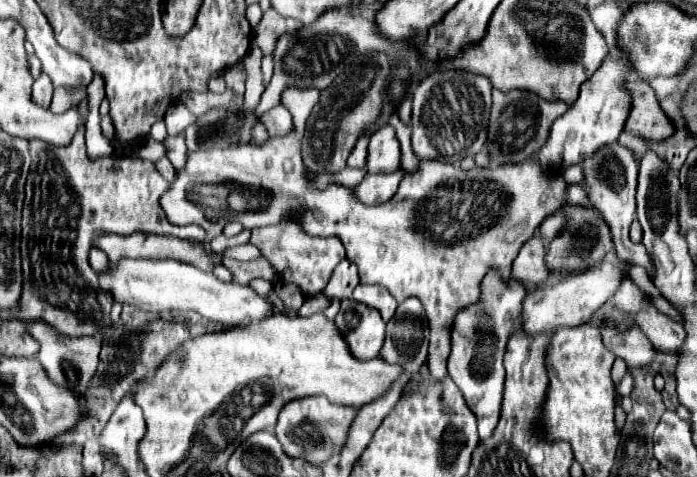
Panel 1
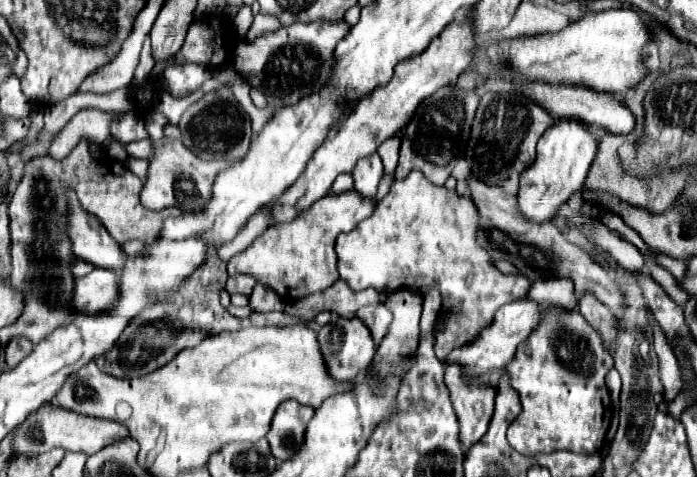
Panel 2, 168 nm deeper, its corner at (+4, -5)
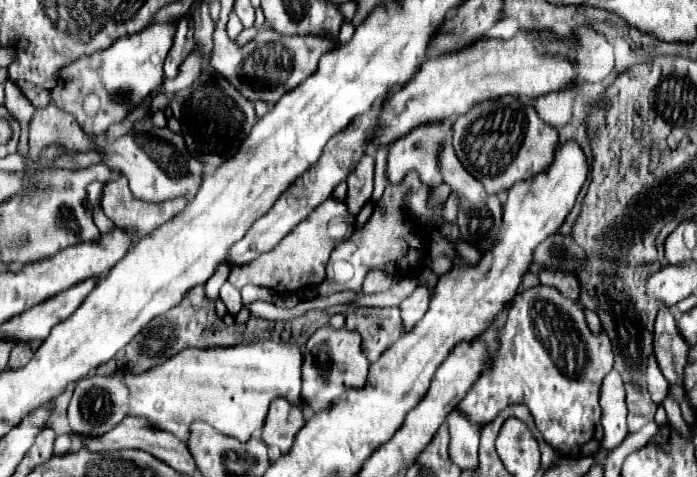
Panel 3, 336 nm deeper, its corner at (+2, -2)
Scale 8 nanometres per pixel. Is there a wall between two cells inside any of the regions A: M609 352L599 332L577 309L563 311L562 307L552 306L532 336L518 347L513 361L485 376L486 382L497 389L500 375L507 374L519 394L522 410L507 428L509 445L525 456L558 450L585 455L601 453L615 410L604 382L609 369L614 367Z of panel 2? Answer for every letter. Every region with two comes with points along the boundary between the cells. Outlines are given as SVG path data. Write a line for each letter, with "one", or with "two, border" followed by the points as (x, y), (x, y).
A: one

